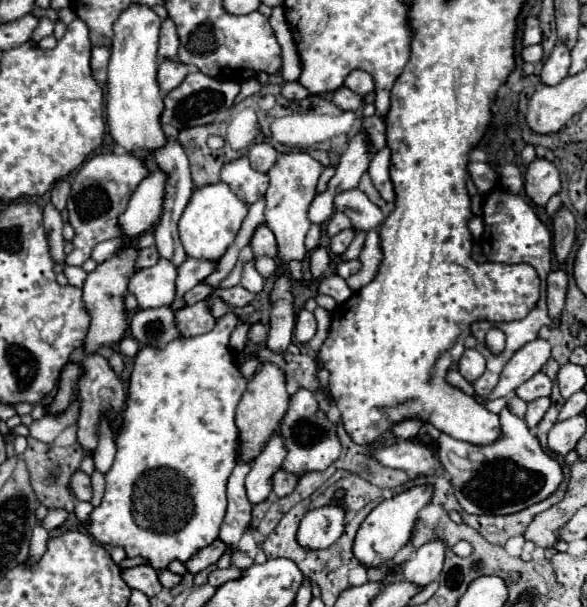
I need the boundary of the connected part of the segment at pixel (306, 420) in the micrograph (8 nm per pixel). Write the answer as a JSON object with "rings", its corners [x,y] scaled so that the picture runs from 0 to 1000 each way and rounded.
{"rings":[[[509,639],[509,646],[496,656],[492,675],[479,692],[475,712],[479,712],[479,718],[486,725],[486,738],[489,738],[489,751],[482,758],[482,774],[489,774],[489,778],[516,784],[520,778],[530,778],[530,774],[554,774],[578,755],[581,731],[574,725],[571,699],[560,695],[557,685],[543,675],[540,659],[533,656],[533,649],[526,643]]]}

